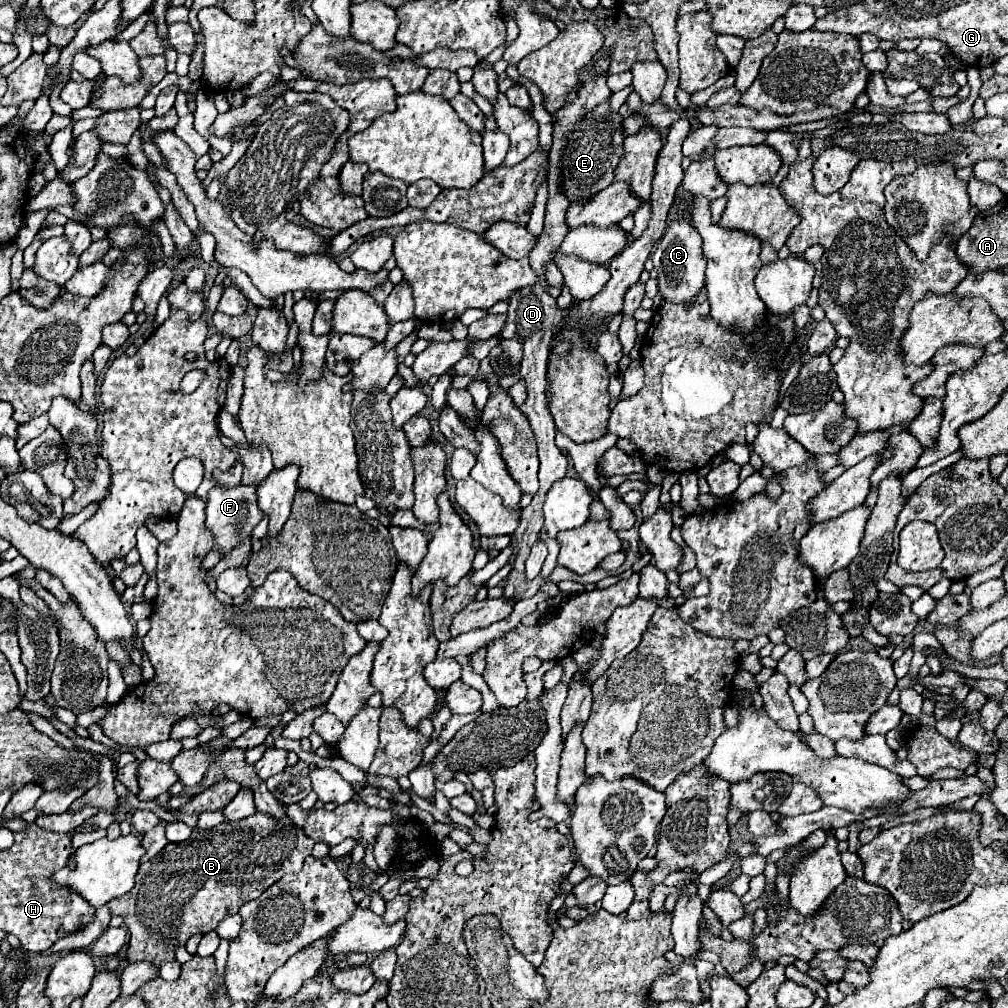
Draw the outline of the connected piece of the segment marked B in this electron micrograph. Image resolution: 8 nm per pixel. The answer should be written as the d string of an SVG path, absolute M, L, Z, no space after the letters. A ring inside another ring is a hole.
M253 813L247 819L241 821L229 821L221 823L209 829L195 829L191 835L191 841L183 843L169 843L165 851L157 853L157 857L149 859L147 863L141 865L137 873L135 887L121 895L115 897L113 901L107 903L111 913L121 915L125 919L125 925L129 929L129 949L127 949L127 959L129 963L137 961L173 961L175 959L175 949L179 945L185 945L189 937L201 933L215 931L215 927L229 915L239 913L239 909L247 903L257 899L267 887L277 883L283 875L287 873L299 873L303 867L305 857L311 855L315 841L307 839L301 827L293 825L285 817L285 821L277 821L275 817L269 817L267 813Z

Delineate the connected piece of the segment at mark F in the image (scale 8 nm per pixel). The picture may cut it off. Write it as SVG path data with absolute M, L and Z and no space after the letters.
M217 483L211 493L209 493L209 503L207 503L207 521L205 527L215 535L215 549L223 549L225 555L243 539L249 537L251 531L255 529L255 525L263 519L263 513L257 505L257 485L235 485L235 487L227 487Z

